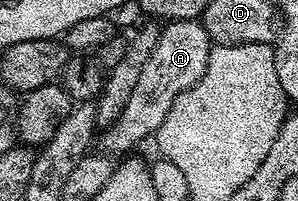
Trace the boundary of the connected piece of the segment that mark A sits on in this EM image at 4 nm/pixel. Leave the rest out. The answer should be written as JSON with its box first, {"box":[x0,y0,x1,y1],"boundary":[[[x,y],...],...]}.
{"box":[99,20,211,155],"boundary":[[[170,20],[160,30],[155,51],[151,51],[151,59],[143,67],[143,75],[139,75],[139,83],[135,83],[135,91],[131,91],[131,99],[127,99],[127,107],[115,119],[115,123],[100,134],[99,145],[109,155],[129,155],[140,141],[145,141],[154,136],[157,128],[167,119],[167,113],[171,111],[171,103],[183,95],[207,71],[207,59],[211,48],[211,40],[208,32],[200,20],[172,21]]]}

